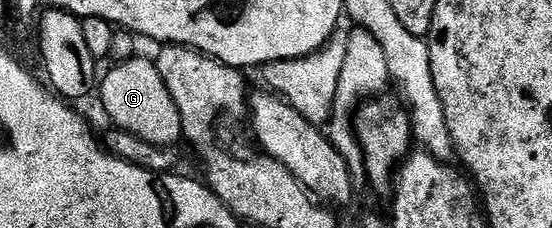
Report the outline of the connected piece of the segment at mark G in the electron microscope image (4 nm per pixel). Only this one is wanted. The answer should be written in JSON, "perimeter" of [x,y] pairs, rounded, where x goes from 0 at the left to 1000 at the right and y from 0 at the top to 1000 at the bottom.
{"perimeter":[[[245,254],[208,276],[205,289],[208,298],[187,351],[185,338],[181,351],[185,474],[192,487],[194,518],[201,526],[197,539],[232,588],[246,588],[246,605],[261,605],[261,623],[275,623],[292,649],[321,636],[324,627],[321,614],[332,610],[326,482],[319,482],[319,447],[312,430],[312,412],[304,412],[304,377],[297,377],[297,342],[290,342],[284,276],[277,259]]]}

